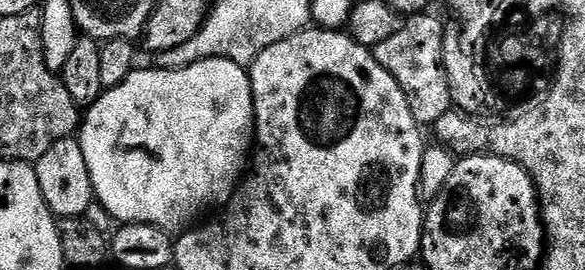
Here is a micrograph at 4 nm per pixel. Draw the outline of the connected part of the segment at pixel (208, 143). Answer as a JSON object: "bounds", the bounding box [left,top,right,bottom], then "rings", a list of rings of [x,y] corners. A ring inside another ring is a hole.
{"bounds":[79,59,255,233],"rings":[[[200,59],[198,63],[192,63],[186,67],[152,70],[135,69],[119,85],[103,90],[98,99],[84,112],[79,128],[79,142],[83,149],[83,157],[87,157],[87,169],[91,173],[93,193],[98,204],[102,203],[115,218],[121,219],[117,221],[122,224],[146,223],[152,227],[160,227],[162,231],[177,233],[186,225],[200,220],[202,218],[202,216],[200,217],[201,211],[207,210],[208,207],[218,206],[217,208],[220,208],[222,205],[228,204],[229,200],[233,198],[233,192],[242,182],[247,171],[247,164],[251,159],[251,148],[255,143],[253,90],[248,70],[242,64],[230,59]]]}

